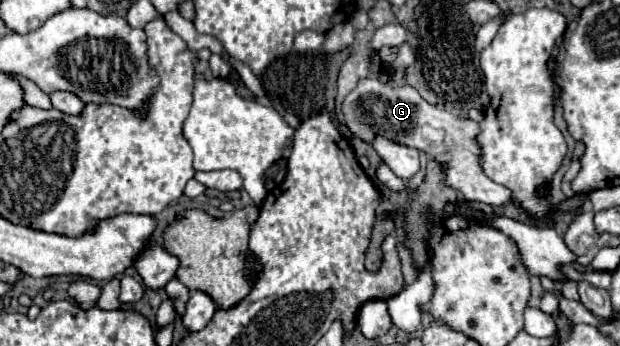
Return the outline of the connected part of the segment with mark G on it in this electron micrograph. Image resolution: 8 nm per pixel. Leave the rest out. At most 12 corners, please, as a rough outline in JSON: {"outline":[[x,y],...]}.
{"outline":[[362,78],[344,98],[352,136],[432,156],[464,200],[510,202],[486,178],[478,122],[408,84]]}

